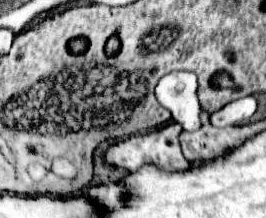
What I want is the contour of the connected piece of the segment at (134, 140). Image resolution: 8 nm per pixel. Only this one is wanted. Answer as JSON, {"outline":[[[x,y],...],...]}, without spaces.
{"outline":[[[172,122],[172,124],[166,124],[166,126],[158,128],[156,132],[148,132],[148,134],[142,134],[142,136],[134,134],[126,140],[118,140],[118,142],[110,144],[108,150],[104,152],[104,164],[118,166],[118,168],[124,168],[128,172],[136,172],[144,164],[154,164],[160,170],[186,170],[188,160],[184,158],[178,141],[181,132],[180,124]]]}

